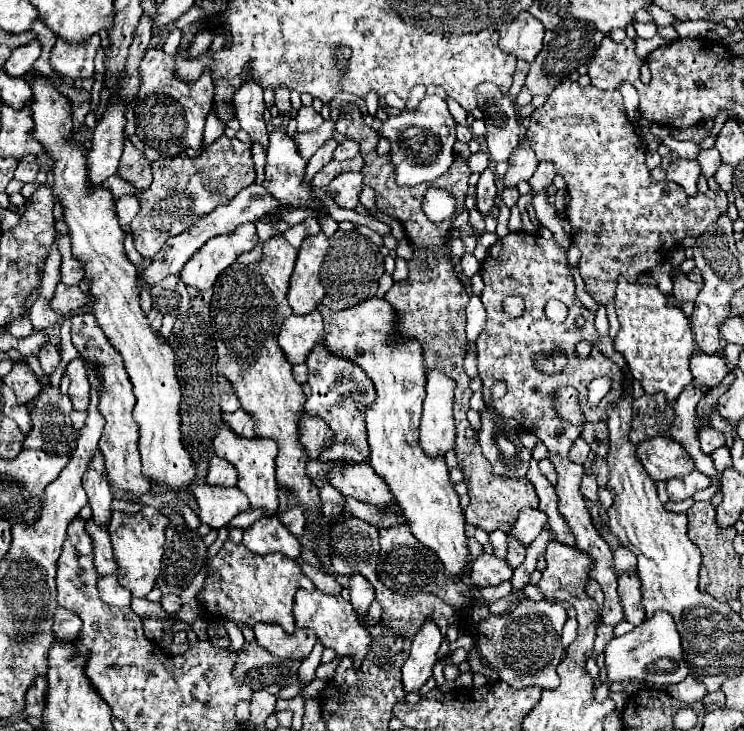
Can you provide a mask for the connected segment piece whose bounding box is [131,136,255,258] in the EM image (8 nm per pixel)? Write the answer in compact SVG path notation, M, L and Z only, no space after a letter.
M221 136L215 140L205 154L197 158L161 158L153 162L153 182L147 192L139 194L141 210L131 222L131 232L135 238L135 250L143 258L153 258L167 238L177 236L191 228L199 218L207 216L215 206L229 202L235 194L253 184L255 168L251 156L251 144L231 140Z

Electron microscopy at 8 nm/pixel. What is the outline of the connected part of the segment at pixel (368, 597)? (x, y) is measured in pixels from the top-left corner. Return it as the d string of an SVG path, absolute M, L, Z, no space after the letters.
M353 574L349 578L349 594L350 601L361 614L367 612L369 604L375 598L375 590L371 586L371 582L367 578L363 578L361 574Z

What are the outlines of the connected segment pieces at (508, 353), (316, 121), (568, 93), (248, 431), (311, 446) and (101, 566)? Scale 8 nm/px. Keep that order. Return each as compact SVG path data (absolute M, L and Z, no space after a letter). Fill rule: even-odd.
M509 232L505 238L497 240L495 246L489 248L487 258L481 264L479 270L485 288L481 292L481 302L487 310L487 326L483 328L481 336L477 338L477 370L479 370L479 378L483 382L483 398L489 400L491 398L491 388L495 382L503 380L507 386L507 392L503 398L495 400L495 408L507 416L517 420L517 424L521 424L523 430L535 434L549 452L549 460L553 462L559 480L555 486L555 492L561 500L559 504L559 512L563 514L563 518L567 520L571 532L575 534L575 546L577 550L589 554L593 558L591 570L589 570L589 578L597 580L603 594L605 594L605 604L603 604L603 624L611 624L617 626L623 620L623 606L619 604L619 592L617 592L617 574L615 574L615 566L613 566L613 552L609 550L607 542L599 536L599 532L595 530L595 526L591 524L591 516L589 510L585 506L585 500L579 492L579 484L583 478L583 466L571 464L571 460L567 458L569 448L573 446L573 442L579 438L579 426L573 426L565 420L561 420L555 410L553 410L553 392L559 384L571 384L579 390L579 402L581 408L585 412L585 416L591 422L599 422L599 420L607 420L607 406L611 406L611 402L615 402L615 398L621 396L623 392L623 372L621 368L611 362L607 356L603 356L597 348L591 350L589 358L583 360L575 354L575 346L581 340L593 342L597 340L597 330L593 326L595 314L589 312L581 300L575 296L575 282L573 276L567 270L567 252L555 242L555 240L545 240L539 234L527 234L527 232ZM505 296L521 296L525 302L525 310L521 314L521 318L511 318L509 314L505 314L503 310L503 298ZM549 298L557 298L561 302L567 304L569 314L567 320L563 324L553 324L549 322L549 318L543 312L543 306ZM583 316L585 328L579 332L575 330L575 318ZM553 348L563 348L569 364L561 374L555 376L547 376L535 370L533 366L533 358L541 352L549 352ZM599 376L609 376L613 380L613 388L611 392L601 398L597 408L589 408L587 404L587 384L593 378Z
M305 106L297 112L295 120L297 120L297 132L311 132L323 124L321 114L317 114L313 108L305 108Z
M561 82L549 96L549 100L531 114L527 138L539 160L555 164L557 174L563 176L569 192L569 206L565 210L571 224L573 244L579 248L579 274L585 282L587 294L607 306L615 296L617 278L625 276L635 284L641 274L651 272L653 266L663 264L669 250L687 236L699 236L727 212L727 196L723 190L697 194L687 198L685 190L671 181L655 181L645 166L645 146L637 136L633 124L627 120L623 108L623 96L619 90L597 90L595 86L579 86L577 82Z
M241 408L233 414L223 414L223 422L235 432L235 434L241 434L241 438L251 438L255 436L253 432L253 420L247 412L243 412Z
M305 412L301 414L301 442L307 448L307 454L311 460L317 460L323 446L331 446L333 444L333 432L325 426L325 422L321 422L317 416L307 416Z
M85 520L85 526L87 526L87 532L93 540L93 554L95 554L95 568L97 572L103 576L103 574L117 574L119 566L113 558L113 548L111 548L111 538L109 538L109 532L107 532L107 526L95 526L95 522Z

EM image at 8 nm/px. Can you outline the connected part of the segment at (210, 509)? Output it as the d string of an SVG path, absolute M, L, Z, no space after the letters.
M195 484L191 490L199 504L199 520L217 530L249 508L249 500L239 488Z

